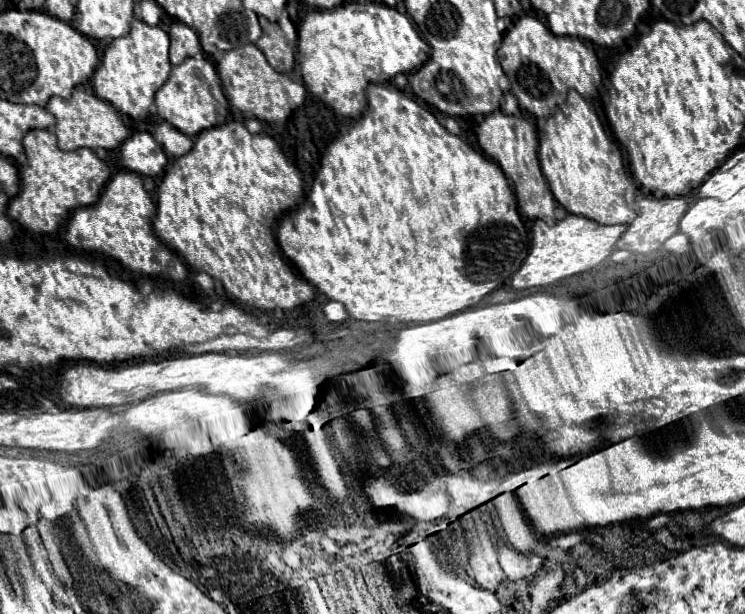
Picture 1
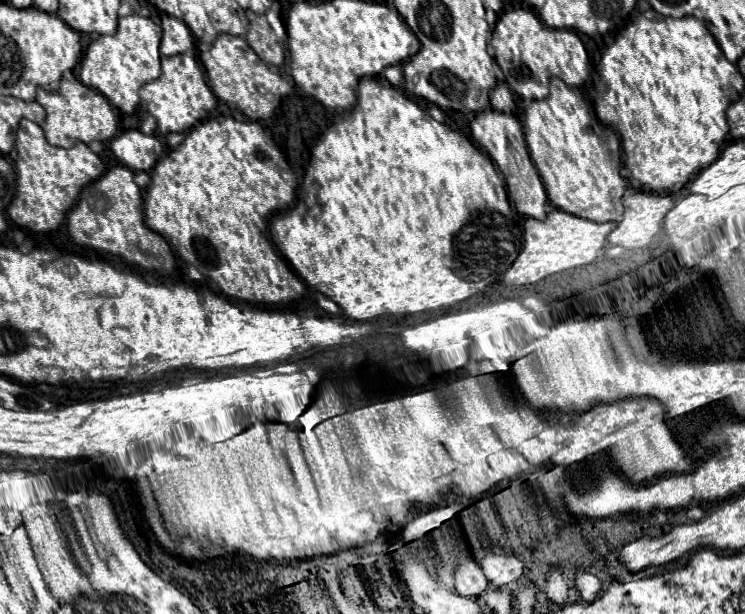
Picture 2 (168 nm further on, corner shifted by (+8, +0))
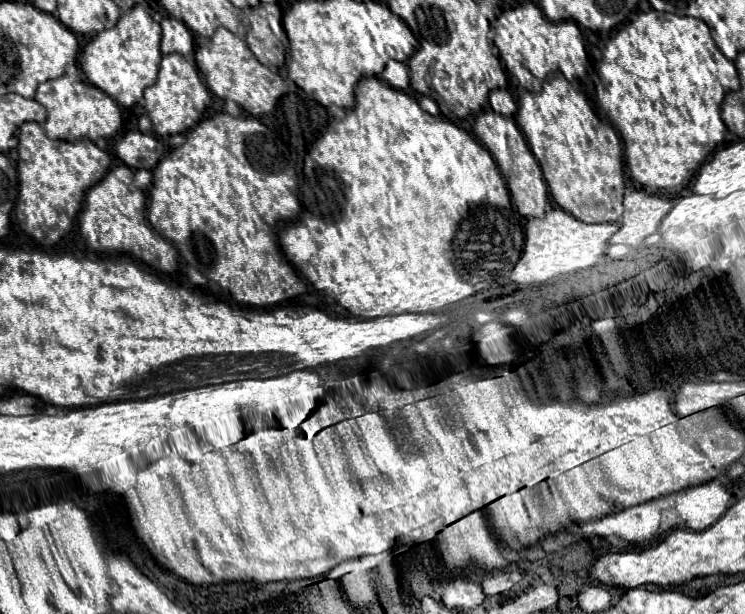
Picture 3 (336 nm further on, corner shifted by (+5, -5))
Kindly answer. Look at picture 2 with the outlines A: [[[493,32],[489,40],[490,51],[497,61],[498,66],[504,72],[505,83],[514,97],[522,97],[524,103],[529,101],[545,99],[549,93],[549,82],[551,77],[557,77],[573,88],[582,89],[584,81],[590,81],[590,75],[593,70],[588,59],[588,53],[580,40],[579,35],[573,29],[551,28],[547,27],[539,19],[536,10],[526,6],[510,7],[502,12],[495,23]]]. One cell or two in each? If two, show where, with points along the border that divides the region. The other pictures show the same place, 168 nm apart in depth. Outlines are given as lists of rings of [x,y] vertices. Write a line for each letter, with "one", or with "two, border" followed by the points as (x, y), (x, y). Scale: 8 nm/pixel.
A: one

